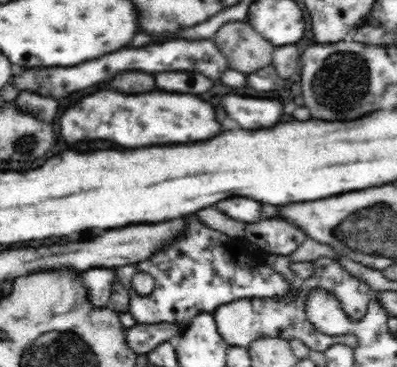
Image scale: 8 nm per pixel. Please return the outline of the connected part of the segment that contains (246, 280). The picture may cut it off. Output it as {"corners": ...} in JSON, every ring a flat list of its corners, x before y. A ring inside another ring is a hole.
{"corners":[[192,217,180,235,162,249,154,251,149,261,113,268,116,271,116,281,128,290,128,312,136,324,176,323,180,324,181,333,184,333,198,314,213,314,218,306,225,303,244,298,281,298,288,293,291,284,273,268,262,265,260,269,240,269,238,259,230,257,230,251,222,243,222,234,204,224,198,217],[142,272,154,278,151,294,138,294,132,288,132,277]]}

